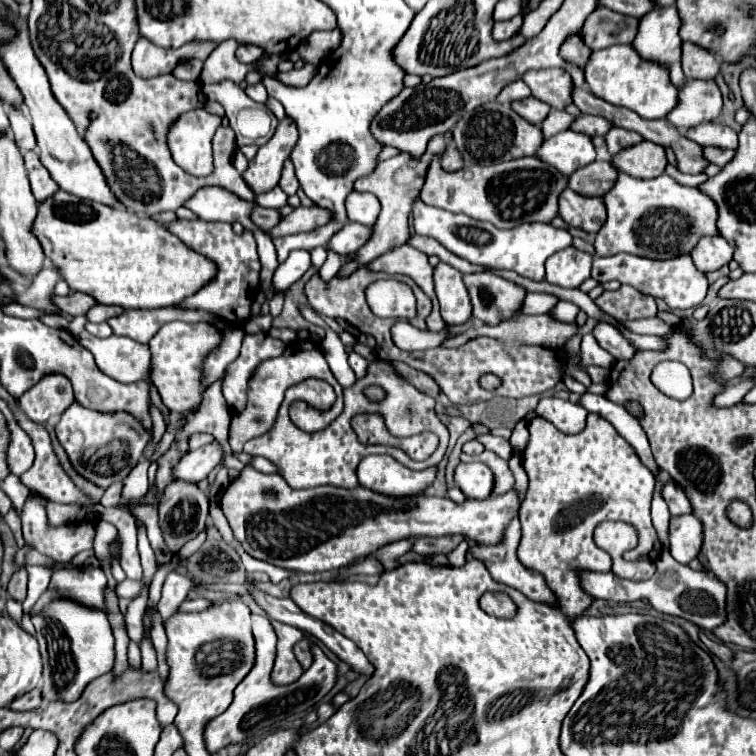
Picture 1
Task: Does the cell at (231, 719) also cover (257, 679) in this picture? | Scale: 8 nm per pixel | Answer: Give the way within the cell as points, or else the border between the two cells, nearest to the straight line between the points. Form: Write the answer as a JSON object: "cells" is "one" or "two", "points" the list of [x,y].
{"cells":"one","points":[[243,697]]}

